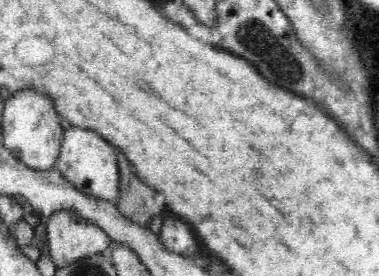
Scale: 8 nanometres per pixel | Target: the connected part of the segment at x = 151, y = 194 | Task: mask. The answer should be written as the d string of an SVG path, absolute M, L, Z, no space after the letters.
M118 150L117 159L121 175L120 191L122 191L117 201L117 208L131 221L150 226L150 222L156 216L165 213L166 207L162 207L156 200L158 189L142 181L126 153Z

